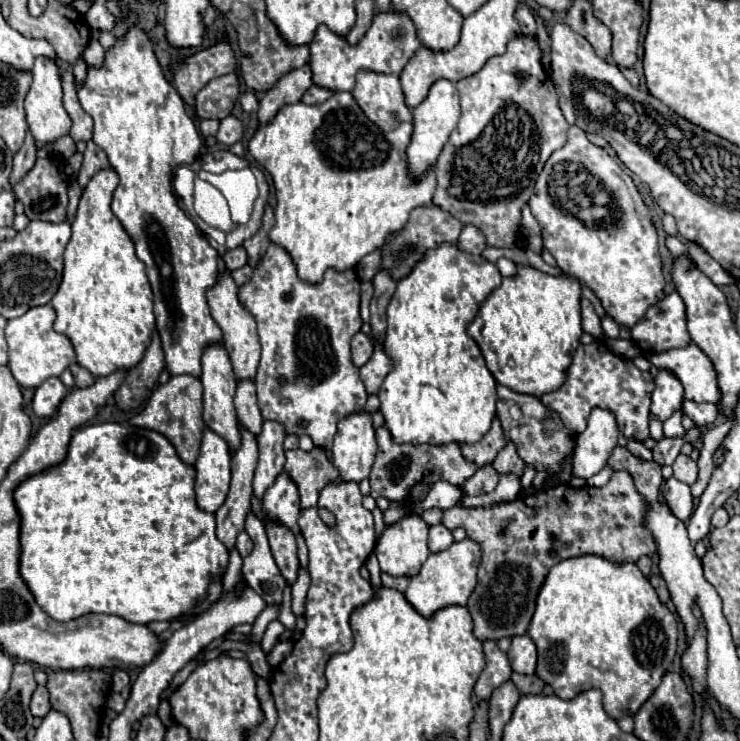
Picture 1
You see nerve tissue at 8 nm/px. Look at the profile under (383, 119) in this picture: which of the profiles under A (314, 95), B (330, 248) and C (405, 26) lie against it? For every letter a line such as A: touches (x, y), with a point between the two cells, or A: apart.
A: apart
B: touches (371, 120)
C: touches (371, 70)

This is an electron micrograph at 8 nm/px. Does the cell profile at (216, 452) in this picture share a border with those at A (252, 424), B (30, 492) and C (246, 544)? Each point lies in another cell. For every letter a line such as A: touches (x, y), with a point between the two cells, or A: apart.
A: apart
B: touches (195, 494)
C: apart

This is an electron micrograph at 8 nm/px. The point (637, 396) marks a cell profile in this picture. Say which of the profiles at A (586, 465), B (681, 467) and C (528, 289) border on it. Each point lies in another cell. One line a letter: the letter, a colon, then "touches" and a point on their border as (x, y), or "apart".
A: touches (608, 410)
B: apart
C: touches (564, 373)

